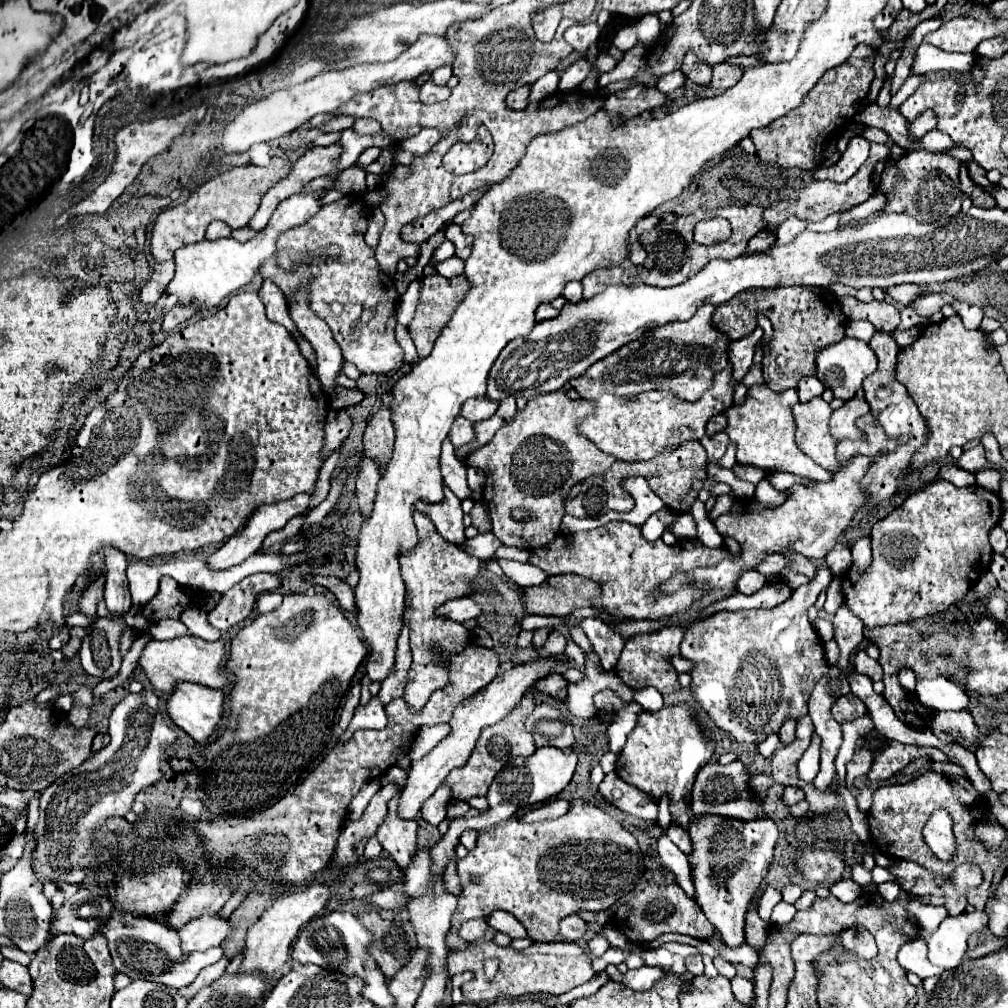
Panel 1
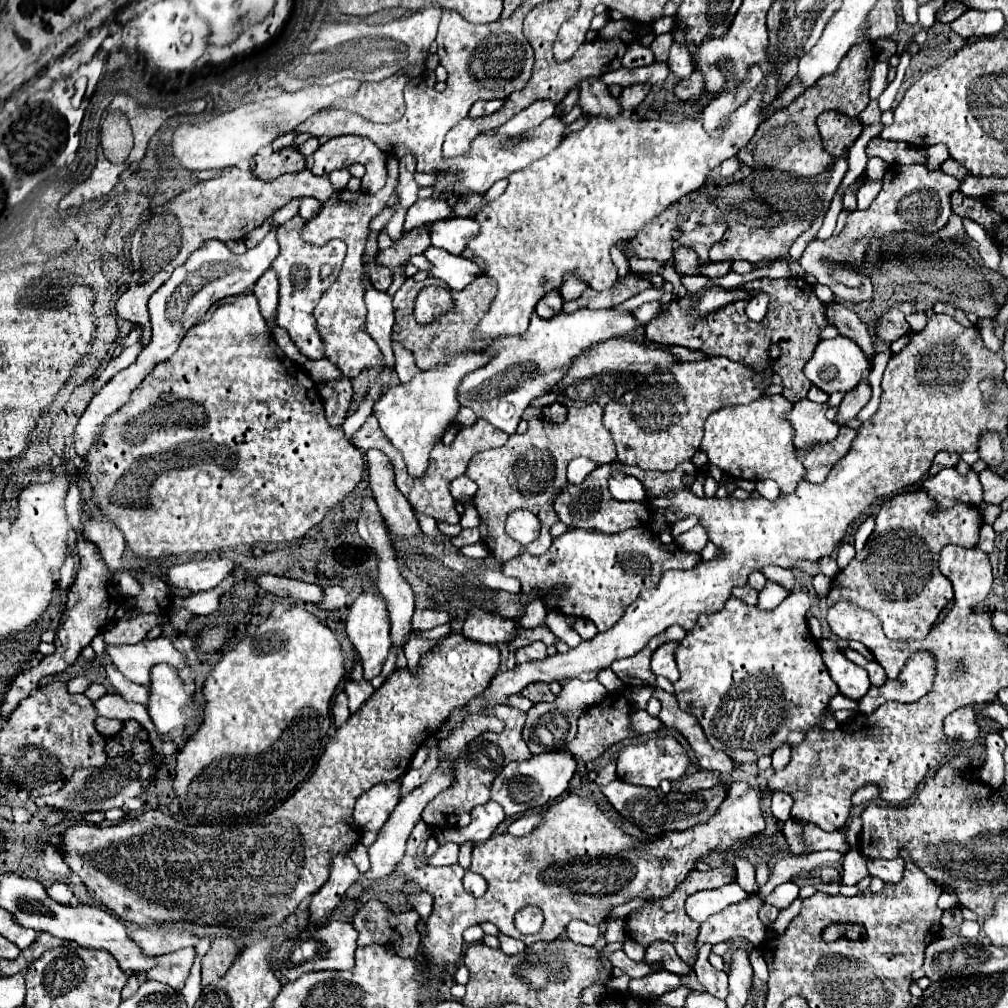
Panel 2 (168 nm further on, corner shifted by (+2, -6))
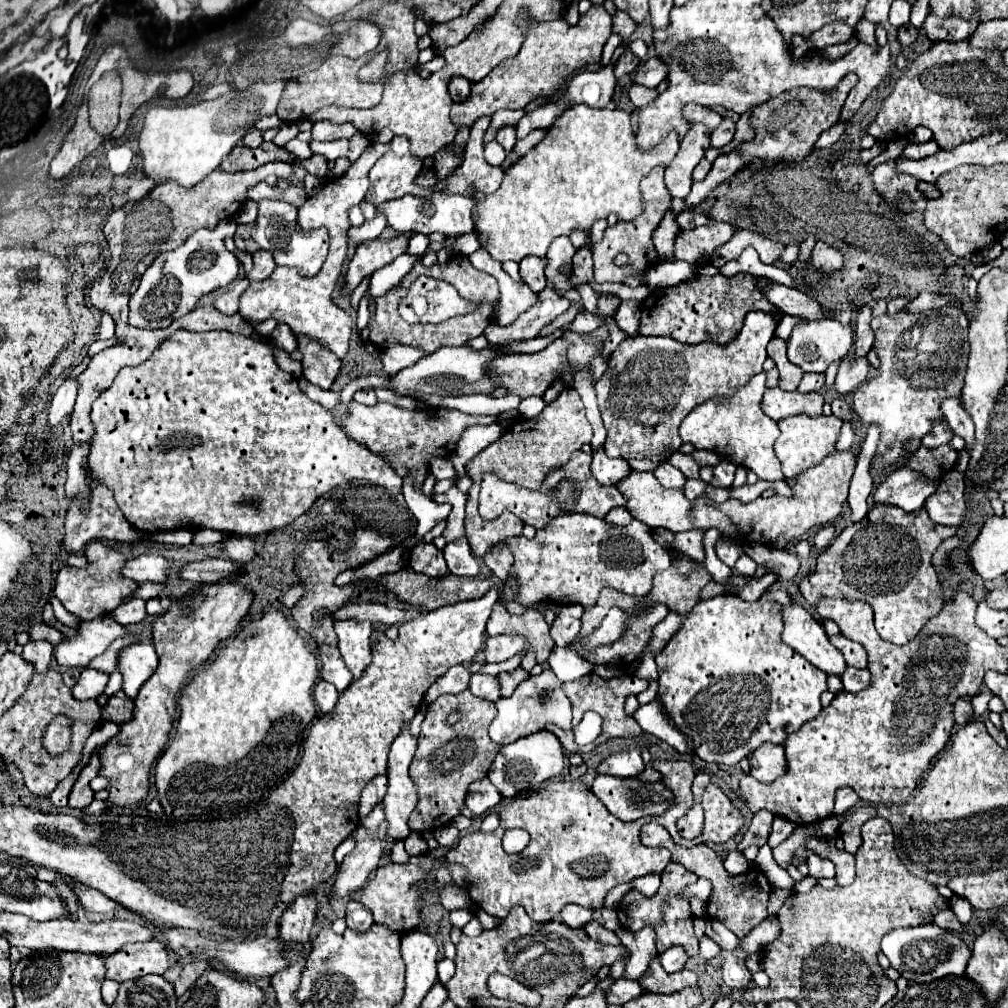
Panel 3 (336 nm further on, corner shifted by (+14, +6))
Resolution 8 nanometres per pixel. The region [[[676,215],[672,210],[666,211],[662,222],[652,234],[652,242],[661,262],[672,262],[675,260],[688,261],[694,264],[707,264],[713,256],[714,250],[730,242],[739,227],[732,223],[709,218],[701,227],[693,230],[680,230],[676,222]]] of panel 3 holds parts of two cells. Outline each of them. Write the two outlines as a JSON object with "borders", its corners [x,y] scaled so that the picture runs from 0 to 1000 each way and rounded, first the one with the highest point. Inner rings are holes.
{"borders":[[[[667,208],[661,209],[657,220],[647,232],[647,240],[656,260],[670,259],[670,240],[676,230],[671,215]]],[[[703,216],[695,225],[676,228],[670,240],[670,258],[701,262],[708,248],[724,240],[733,225],[726,221]]]]}

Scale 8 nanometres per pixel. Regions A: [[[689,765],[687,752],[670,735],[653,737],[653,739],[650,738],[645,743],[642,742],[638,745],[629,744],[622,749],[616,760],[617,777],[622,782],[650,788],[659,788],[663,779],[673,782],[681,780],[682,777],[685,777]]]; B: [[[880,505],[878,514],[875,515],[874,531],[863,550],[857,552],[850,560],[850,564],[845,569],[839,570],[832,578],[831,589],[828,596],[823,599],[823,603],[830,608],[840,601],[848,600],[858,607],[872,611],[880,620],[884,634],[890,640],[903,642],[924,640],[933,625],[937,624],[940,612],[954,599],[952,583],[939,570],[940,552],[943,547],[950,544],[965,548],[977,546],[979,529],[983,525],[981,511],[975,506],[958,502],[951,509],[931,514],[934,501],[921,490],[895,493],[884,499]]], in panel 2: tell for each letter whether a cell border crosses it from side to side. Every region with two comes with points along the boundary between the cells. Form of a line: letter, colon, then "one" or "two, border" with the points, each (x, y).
A: one
B: one

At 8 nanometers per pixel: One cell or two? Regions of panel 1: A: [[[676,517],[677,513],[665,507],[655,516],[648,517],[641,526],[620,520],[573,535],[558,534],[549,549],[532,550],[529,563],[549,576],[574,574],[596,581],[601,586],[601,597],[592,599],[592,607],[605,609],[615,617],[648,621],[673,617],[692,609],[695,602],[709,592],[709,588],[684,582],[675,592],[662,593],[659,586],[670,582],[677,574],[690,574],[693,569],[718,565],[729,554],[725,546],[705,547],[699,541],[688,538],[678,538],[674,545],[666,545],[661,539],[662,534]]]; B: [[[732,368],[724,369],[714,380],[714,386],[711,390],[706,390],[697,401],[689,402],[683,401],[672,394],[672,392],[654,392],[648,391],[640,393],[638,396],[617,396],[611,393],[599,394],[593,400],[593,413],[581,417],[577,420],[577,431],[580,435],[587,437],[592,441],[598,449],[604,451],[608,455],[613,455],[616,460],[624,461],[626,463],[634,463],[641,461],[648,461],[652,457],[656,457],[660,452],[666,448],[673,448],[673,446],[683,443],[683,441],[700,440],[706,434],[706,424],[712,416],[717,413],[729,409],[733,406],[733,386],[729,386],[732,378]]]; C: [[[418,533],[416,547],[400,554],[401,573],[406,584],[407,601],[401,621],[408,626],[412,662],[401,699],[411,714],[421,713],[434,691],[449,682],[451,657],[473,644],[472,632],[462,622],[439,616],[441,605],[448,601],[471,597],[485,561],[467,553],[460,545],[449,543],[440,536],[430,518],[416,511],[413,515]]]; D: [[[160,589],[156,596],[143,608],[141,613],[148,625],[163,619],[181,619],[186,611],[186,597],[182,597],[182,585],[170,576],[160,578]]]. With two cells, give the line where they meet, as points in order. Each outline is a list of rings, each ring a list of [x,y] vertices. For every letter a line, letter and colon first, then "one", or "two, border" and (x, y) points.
A: two, border (639, 526), (641, 534), (648, 540), (660, 539)
B: one
C: one
D: one

